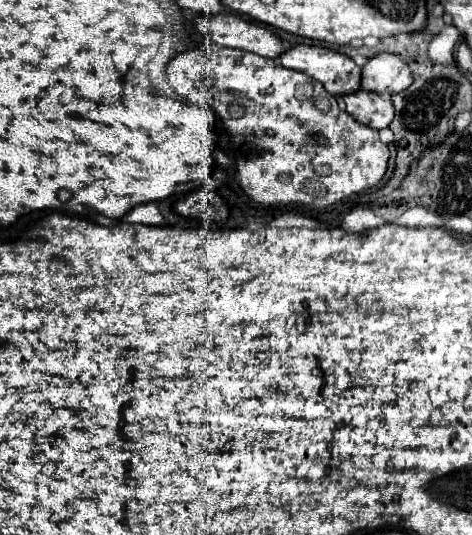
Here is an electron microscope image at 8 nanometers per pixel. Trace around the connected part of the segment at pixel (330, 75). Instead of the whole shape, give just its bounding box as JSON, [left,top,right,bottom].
[280,44,362,96]

